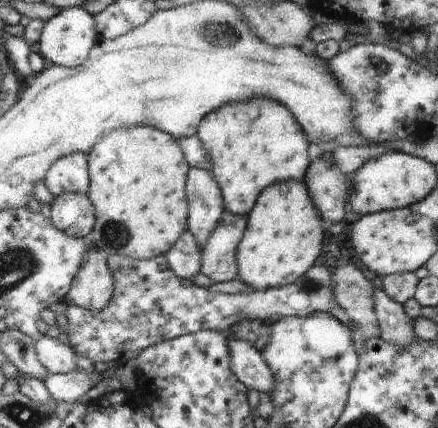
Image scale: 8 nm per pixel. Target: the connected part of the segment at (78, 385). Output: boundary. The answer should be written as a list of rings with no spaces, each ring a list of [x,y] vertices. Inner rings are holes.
[[[77,370],[66,374],[49,374],[43,381],[54,401],[73,404],[97,385],[97,375]]]

